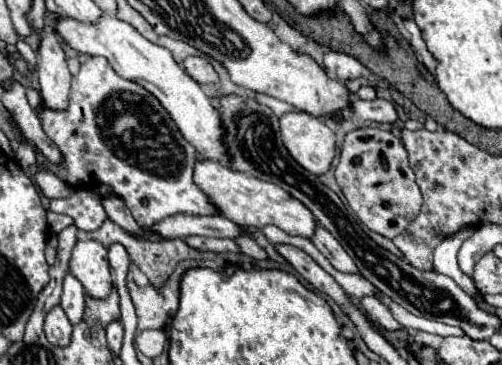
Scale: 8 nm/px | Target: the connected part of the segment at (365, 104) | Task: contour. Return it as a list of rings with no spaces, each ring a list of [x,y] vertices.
[[[354,97],[352,113],[356,113],[360,119],[368,119],[368,121],[376,121],[376,123],[394,123],[398,119],[398,113],[396,113],[392,101],[386,101],[386,99],[362,101],[362,99]]]

